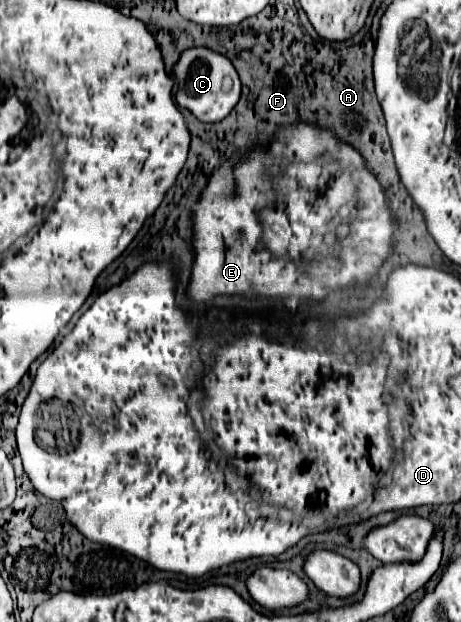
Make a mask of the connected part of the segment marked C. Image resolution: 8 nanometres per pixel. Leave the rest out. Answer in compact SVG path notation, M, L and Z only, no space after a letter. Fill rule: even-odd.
M193 46L193 48L183 50L171 70L171 76L177 82L175 102L181 108L187 108L201 122L221 122L233 110L241 94L241 82L229 58L205 46ZM225 80L231 80L231 90L223 90Z

